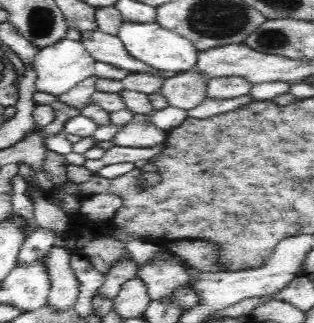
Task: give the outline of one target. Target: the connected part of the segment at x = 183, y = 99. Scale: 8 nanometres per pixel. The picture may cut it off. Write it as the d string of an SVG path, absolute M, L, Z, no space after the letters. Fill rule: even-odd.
M194 67L174 73L163 82L159 90L170 106L190 110L207 97L207 79L206 75Z

